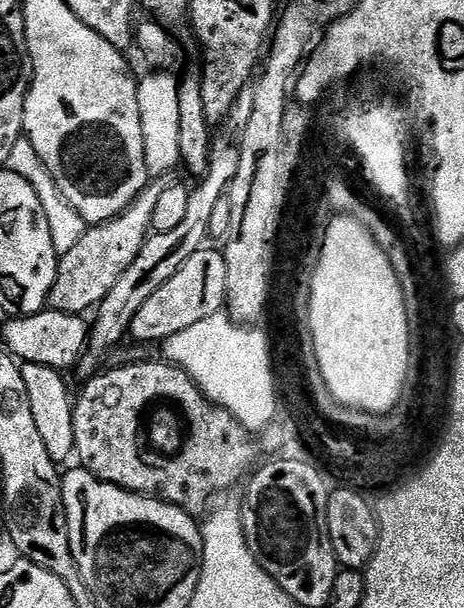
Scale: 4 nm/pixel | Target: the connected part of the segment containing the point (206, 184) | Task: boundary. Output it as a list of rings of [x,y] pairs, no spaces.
[[[251,87],[244,88],[242,94],[238,94],[238,102],[234,102],[226,121],[228,132],[222,133],[221,136],[219,133],[213,139],[208,172],[199,177],[195,183],[196,188],[191,189],[190,207],[186,210],[186,218],[181,225],[175,230],[152,232],[144,241],[142,250],[138,250],[138,258],[134,258],[134,262],[130,262],[130,266],[122,270],[122,278],[114,282],[110,294],[106,294],[106,298],[95,309],[96,321],[91,321],[88,347],[78,365],[78,372],[81,372],[84,378],[97,375],[98,370],[105,367],[104,359],[123,342],[124,336],[126,340],[134,322],[134,314],[138,314],[142,302],[148,301],[163,284],[170,282],[170,278],[174,278],[174,274],[178,274],[178,270],[186,266],[189,258],[197,250],[205,247],[210,236],[210,218],[214,215],[214,206],[218,206],[223,196],[227,196],[228,189],[238,174],[240,139],[250,122],[250,114],[254,114],[255,97],[256,93]]]

